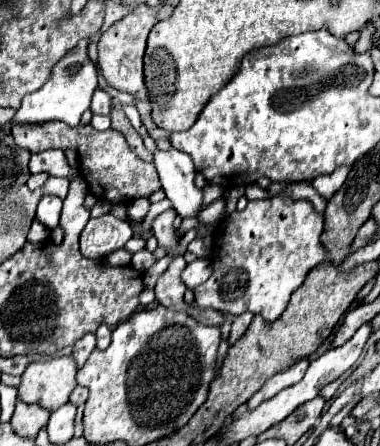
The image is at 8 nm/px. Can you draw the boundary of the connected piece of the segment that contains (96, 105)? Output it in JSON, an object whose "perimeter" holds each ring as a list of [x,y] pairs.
{"perimeter":[[[97,88],[93,94],[93,100],[91,100],[91,112],[107,116],[109,110],[111,110],[111,96],[105,94],[101,88]]]}

